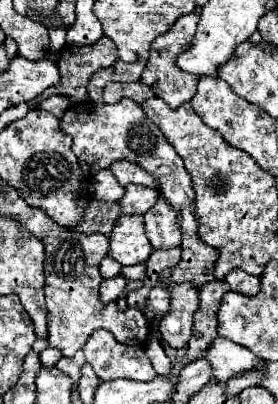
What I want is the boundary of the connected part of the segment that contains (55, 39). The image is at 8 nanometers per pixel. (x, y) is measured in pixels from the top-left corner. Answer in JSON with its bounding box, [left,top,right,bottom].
[49,26,67,54]

